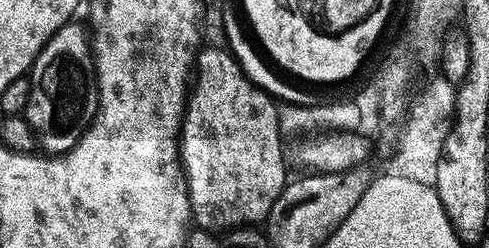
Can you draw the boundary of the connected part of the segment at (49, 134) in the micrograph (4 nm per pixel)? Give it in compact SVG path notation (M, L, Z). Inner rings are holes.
M78 21L66 23L42 47L42 52L36 56L34 65L28 72L30 92L28 93L24 118L34 133L37 146L43 147L41 150L51 156L65 155L67 151L72 150L78 144L78 138L81 137L84 128L87 126L88 116L92 117L98 112L100 92L94 77L92 43L84 27L83 31Z

